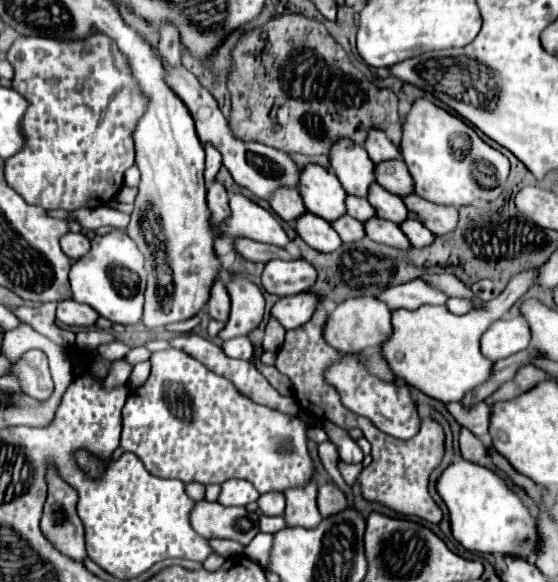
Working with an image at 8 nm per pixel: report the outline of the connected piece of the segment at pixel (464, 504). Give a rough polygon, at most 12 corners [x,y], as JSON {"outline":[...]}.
{"outline":[[454,460],[436,480],[472,552],[534,558],[536,518],[492,470]]}

